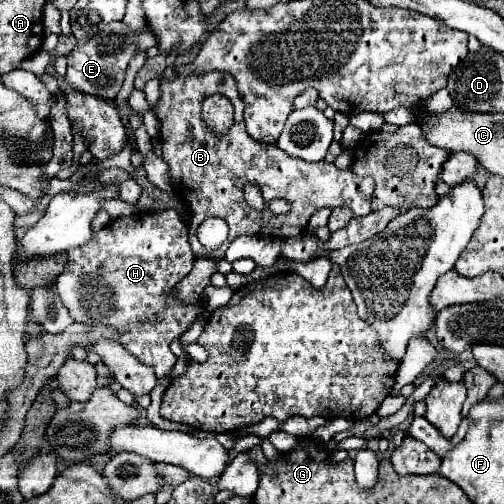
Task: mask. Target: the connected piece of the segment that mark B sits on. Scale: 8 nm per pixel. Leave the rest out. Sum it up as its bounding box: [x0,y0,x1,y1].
[152,72,374,258]

